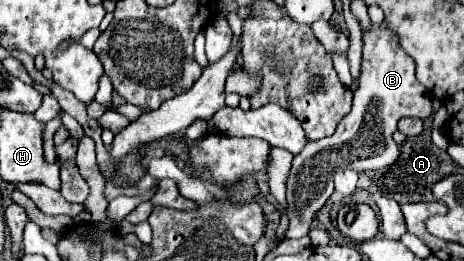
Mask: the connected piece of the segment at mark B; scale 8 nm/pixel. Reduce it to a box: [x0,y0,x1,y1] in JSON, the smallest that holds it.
[285,21,433,239]

